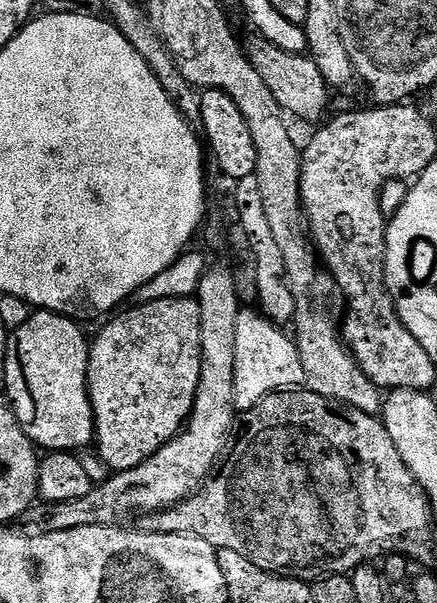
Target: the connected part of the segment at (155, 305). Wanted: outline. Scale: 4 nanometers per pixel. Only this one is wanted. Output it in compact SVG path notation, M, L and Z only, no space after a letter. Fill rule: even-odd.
M169 298L148 304L136 303L134 307L128 307L123 310L128 312L120 311L111 318L116 320L108 319L108 324L93 336L89 344L91 353L87 389L95 411L94 443L97 448L99 444L98 459L102 460L112 473L141 466L141 462L157 454L161 446L168 444L177 433L183 431L183 425L191 417L201 378L203 351L198 299Z

